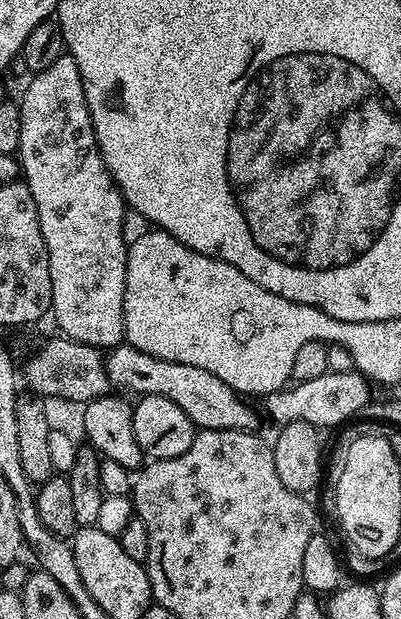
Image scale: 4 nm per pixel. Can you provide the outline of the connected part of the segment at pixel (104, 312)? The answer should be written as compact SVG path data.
M65 54L35 73L18 103L22 118L18 159L23 183L34 194L48 251L51 319L56 319L67 339L111 350L124 340L128 245L122 238L122 218L126 205L96 144L74 58Z

